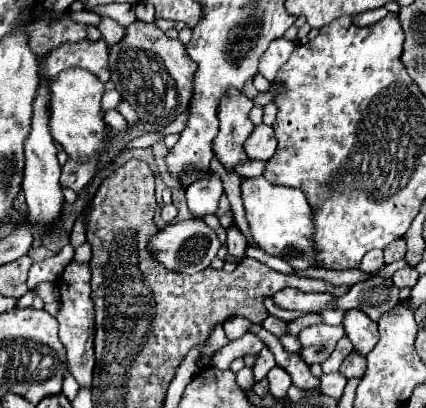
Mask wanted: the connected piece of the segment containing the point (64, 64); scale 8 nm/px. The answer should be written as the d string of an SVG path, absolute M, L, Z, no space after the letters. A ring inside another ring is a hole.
M83 40L83 42L69 42L63 44L59 48L55 48L49 58L43 64L43 70L49 78L59 76L59 72L69 70L73 66L85 68L91 74L95 74L101 82L109 80L109 68L107 68L107 50L109 46L101 40L91 42L91 40Z

